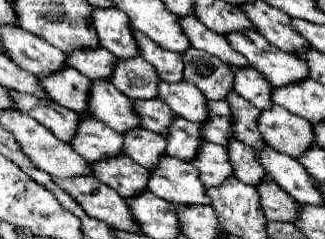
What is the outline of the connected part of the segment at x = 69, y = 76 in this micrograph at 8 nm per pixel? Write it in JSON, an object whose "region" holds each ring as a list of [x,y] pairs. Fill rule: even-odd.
{"region":[[[62,68],[48,76],[38,78],[44,92],[60,106],[74,110],[76,114],[84,110],[84,90],[88,90],[88,78],[74,68]]]}

